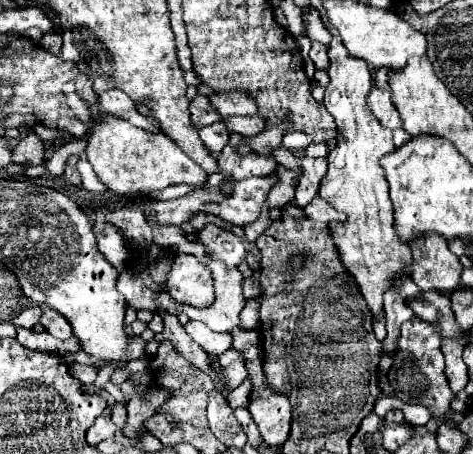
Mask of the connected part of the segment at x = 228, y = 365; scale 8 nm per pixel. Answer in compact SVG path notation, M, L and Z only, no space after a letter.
M237 349L225 351L225 355L219 357L219 365L221 365L221 371L227 377L227 389L239 387L243 383L243 379L247 377L247 367L245 367L243 353L237 351Z

